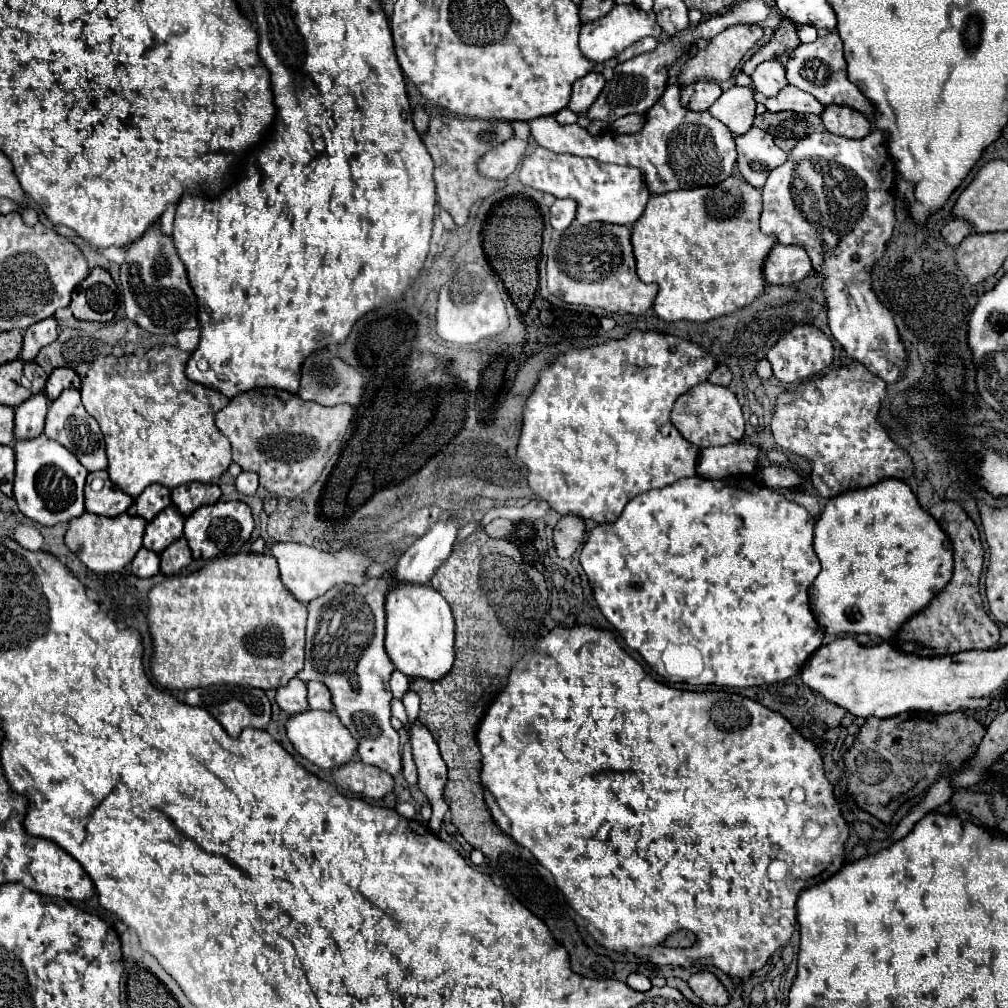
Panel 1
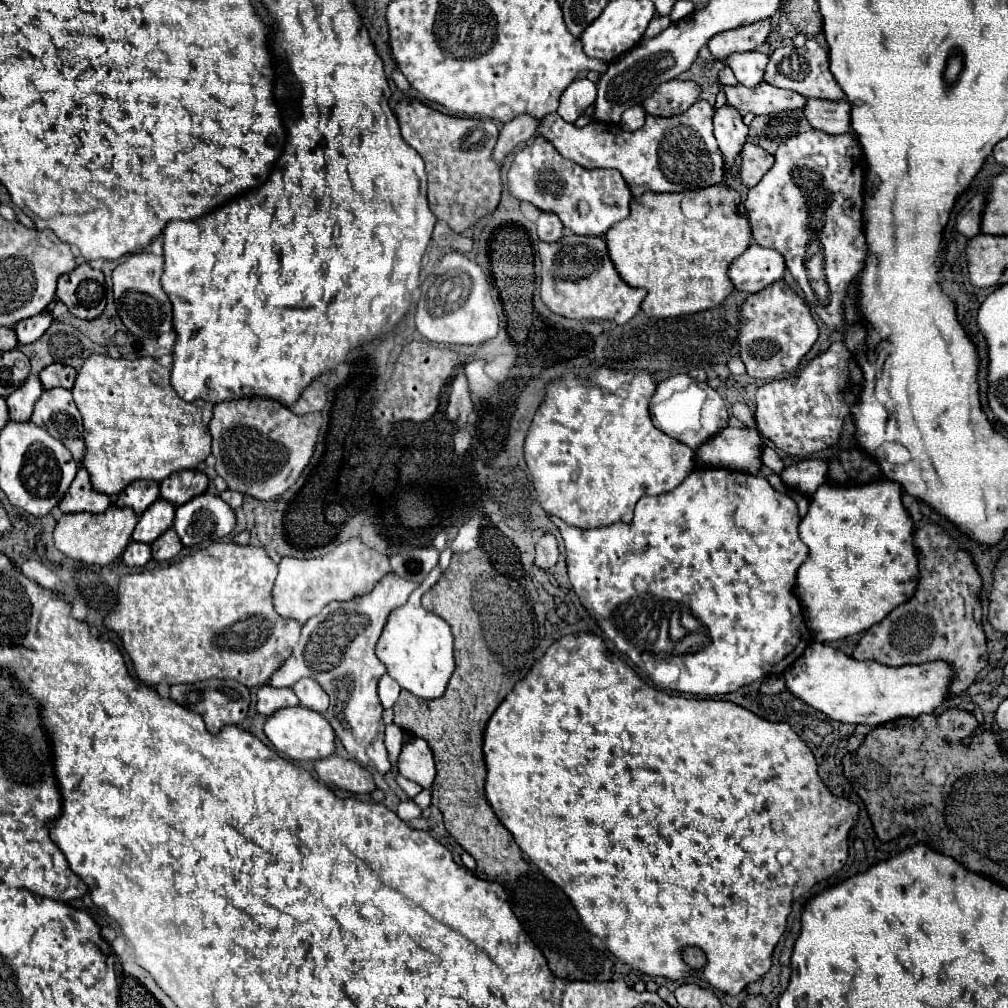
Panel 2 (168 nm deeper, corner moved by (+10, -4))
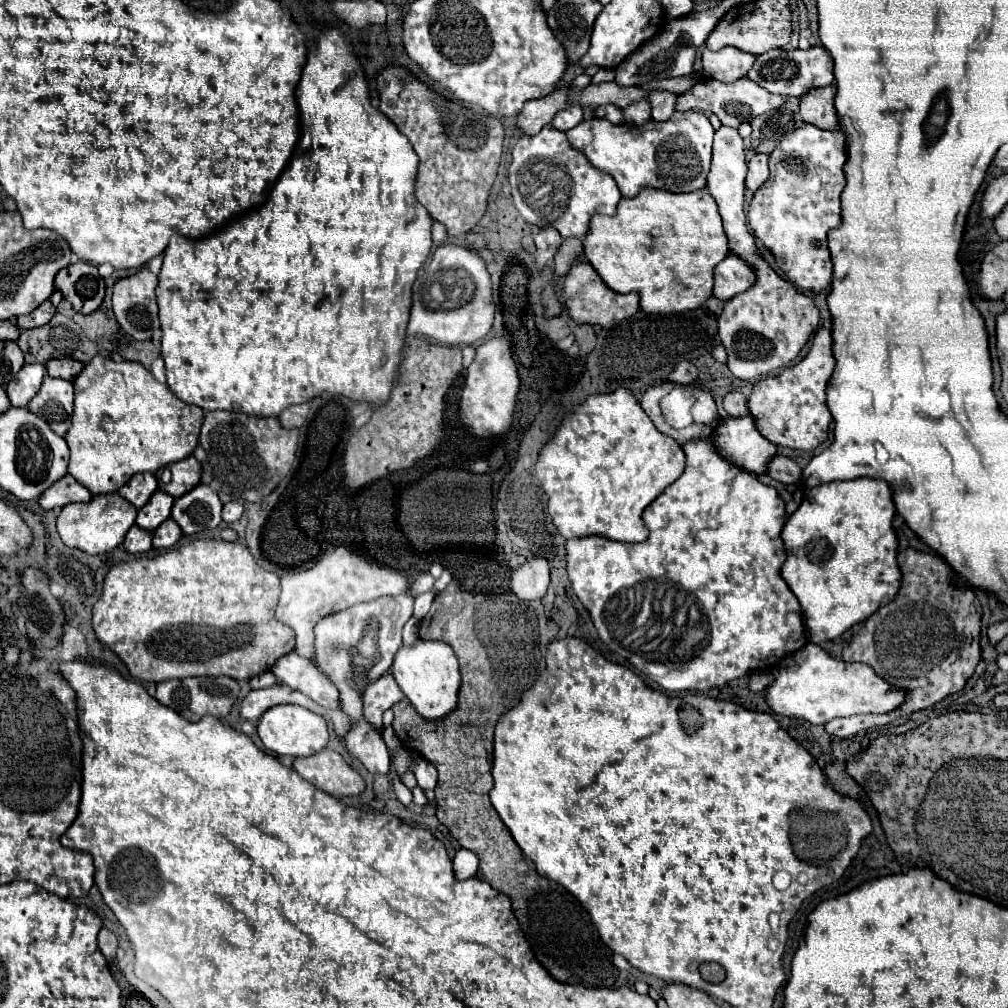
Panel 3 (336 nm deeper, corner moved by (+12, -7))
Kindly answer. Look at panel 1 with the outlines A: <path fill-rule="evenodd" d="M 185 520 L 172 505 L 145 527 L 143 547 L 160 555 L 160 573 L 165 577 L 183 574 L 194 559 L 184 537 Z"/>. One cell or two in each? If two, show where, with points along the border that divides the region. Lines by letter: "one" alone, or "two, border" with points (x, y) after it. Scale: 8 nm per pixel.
A: two, border (183, 537), (179, 537), (159, 554)

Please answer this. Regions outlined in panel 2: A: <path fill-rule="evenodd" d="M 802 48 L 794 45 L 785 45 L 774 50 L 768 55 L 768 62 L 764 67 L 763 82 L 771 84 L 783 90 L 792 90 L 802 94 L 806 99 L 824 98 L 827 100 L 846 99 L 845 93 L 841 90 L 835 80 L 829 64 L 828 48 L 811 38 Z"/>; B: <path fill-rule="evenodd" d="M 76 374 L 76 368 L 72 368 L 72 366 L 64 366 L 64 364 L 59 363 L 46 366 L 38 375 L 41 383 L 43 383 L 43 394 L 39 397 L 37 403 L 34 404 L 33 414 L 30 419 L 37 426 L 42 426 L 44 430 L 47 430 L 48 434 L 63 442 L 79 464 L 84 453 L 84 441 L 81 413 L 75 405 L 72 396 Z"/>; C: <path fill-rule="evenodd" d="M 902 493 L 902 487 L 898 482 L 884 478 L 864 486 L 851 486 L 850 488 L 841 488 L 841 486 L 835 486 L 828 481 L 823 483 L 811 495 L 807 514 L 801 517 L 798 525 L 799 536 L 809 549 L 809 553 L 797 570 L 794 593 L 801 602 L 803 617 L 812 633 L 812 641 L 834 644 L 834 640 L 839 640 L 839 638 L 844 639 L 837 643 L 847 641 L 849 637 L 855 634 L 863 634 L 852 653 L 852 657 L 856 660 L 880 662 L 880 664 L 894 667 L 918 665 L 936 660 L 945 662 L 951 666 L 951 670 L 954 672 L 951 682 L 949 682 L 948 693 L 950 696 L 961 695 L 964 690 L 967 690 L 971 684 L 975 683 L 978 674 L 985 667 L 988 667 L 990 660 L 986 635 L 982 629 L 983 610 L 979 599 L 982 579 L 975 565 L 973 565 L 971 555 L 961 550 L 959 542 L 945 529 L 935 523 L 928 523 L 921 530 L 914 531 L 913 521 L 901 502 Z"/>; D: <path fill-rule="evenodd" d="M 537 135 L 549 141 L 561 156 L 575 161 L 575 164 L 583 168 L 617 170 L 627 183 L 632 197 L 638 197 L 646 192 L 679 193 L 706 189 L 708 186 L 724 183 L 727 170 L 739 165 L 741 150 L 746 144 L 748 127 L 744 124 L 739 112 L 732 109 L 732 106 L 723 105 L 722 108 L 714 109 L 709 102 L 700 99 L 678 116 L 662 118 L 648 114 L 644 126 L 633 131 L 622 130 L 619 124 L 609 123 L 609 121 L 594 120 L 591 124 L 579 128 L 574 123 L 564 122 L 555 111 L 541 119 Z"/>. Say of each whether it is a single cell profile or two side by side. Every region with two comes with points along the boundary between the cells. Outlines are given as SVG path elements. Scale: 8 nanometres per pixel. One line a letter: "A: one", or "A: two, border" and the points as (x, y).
A: one
B: two, border (43, 389), (56, 386), (71, 389)
C: two, border (914, 531), (911, 544), (918, 567), (914, 591), (905, 601), (861, 633)
D: two, border (715, 109), (712, 117), (713, 134), (722, 156), (722, 168), (725, 173)

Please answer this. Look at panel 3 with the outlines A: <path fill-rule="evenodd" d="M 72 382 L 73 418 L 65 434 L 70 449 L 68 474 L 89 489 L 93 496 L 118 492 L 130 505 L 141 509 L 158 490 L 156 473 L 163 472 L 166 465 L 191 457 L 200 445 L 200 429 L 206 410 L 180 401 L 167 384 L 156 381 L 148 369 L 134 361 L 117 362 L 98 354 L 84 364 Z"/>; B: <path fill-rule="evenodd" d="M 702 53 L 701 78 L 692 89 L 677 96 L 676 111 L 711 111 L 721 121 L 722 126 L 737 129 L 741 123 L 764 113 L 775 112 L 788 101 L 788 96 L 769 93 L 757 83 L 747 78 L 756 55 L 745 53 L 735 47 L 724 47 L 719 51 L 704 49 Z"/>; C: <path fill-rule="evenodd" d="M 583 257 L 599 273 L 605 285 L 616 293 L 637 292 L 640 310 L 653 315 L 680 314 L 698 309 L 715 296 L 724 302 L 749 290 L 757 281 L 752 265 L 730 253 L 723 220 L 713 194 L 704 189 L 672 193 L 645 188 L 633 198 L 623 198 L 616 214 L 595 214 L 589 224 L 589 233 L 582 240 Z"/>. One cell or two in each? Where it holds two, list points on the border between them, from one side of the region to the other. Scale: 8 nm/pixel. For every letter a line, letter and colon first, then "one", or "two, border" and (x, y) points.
A: two, border (155, 474), (151, 472), (138, 472), (118, 491)
B: two, border (701, 77), (714, 78), (722, 82), (732, 82), (743, 76), (746, 77)
C: two, border (730, 253), (713, 271), (713, 286), (711, 290), (714, 295)

